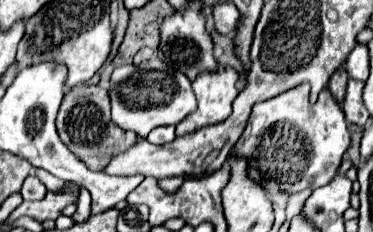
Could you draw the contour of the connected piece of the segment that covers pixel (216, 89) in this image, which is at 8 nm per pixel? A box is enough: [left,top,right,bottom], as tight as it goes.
[176,67,238,135]

